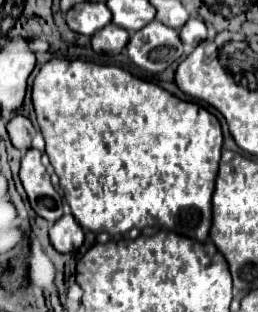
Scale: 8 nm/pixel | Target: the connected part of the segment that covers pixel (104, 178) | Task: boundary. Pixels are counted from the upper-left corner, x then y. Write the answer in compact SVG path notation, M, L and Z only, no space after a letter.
M48 60L38 76L34 78L32 86L32 102L36 110L36 120L40 126L40 132L46 142L46 154L50 156L50 164L54 166L54 172L60 178L60 186L64 190L64 198L68 206L72 208L74 218L84 230L92 230L96 234L108 232L110 236L128 232L130 228L144 228L144 226L164 226L176 234L184 234L192 240L208 240L210 226L212 226L212 192L214 192L214 180L218 174L218 162L220 162L220 150L222 150L222 128L214 114L210 114L206 108L198 106L196 102L184 102L170 92L162 90L160 86L146 82L142 78L136 78L128 70L122 70L118 66L100 66L94 62L84 60Z

